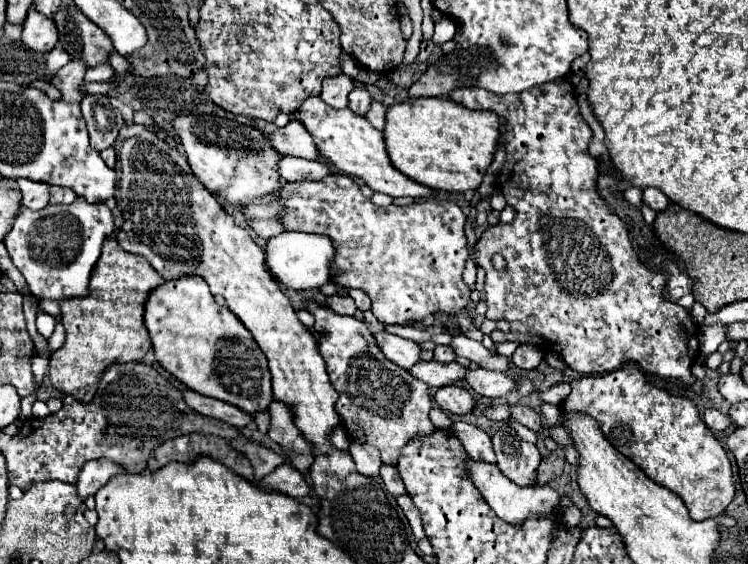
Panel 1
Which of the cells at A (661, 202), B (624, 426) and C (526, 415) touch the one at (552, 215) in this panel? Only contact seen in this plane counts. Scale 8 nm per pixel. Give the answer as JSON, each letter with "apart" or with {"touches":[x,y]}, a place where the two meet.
{"A":"apart","B":{"touches":[617,369]},"C":"apart"}

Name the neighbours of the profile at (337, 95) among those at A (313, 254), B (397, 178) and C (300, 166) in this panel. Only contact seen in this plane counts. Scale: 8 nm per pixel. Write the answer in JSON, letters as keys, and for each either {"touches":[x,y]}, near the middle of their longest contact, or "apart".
{"A":"apart","B":{"touches":[331,105]},"C":"apart"}

